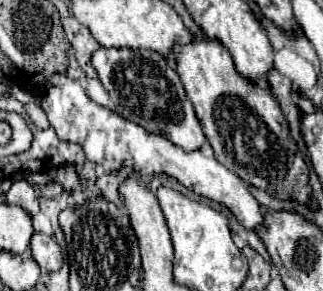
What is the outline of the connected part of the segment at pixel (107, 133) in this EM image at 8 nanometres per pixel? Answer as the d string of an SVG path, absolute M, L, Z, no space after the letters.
M54 74L50 80L50 88L42 96L38 96L38 102L44 108L56 134L62 140L80 144L86 152L86 158L94 164L102 164L106 172L120 170L122 166L128 166L134 172L140 172L142 176L156 176L164 172L176 178L188 190L206 196L218 204L224 204L246 230L256 230L258 226L262 226L264 222L262 206L250 194L248 184L240 180L232 170L222 166L216 158L204 156L200 150L184 152L164 136L150 134L142 126L94 104L86 96L84 88L66 74Z

